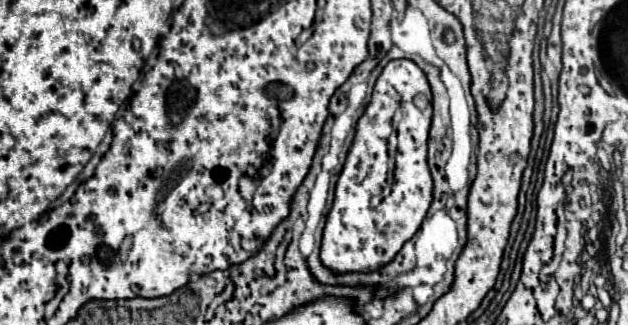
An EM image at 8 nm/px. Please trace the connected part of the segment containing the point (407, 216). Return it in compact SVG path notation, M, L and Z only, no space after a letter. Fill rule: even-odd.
M406 58L390 60L384 66L382 74L378 76L374 90L372 90L372 98L366 104L364 114L360 116L360 120L356 124L356 136L348 150L344 170L336 184L334 204L328 212L324 238L322 238L320 258L322 258L324 266L332 268L334 272L376 270L380 264L388 264L394 258L394 254L400 252L404 242L408 242L418 232L418 228L420 228L422 220L426 218L426 212L432 204L432 176L430 176L427 160L428 130L430 130L430 122L432 122L432 113L432 90L430 90L426 74L412 60L406 60ZM396 112L402 114L402 120L396 129L398 146L394 178L392 178L394 186L392 186L388 180L388 136L392 132L392 120L394 120Z

